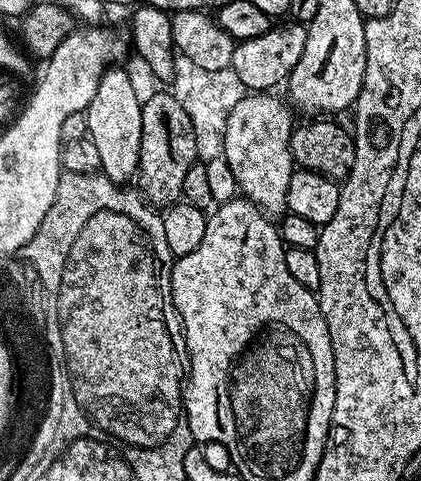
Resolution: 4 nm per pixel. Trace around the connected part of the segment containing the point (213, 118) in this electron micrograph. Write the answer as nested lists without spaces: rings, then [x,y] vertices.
[[[181,54],[174,56],[173,64],[175,73],[171,80],[171,92],[181,106],[192,112],[199,157],[206,161],[222,156],[224,154],[226,118],[230,109],[247,94],[245,86],[239,77],[235,77],[232,67],[221,70],[202,69],[195,64],[195,61],[188,60]]]

